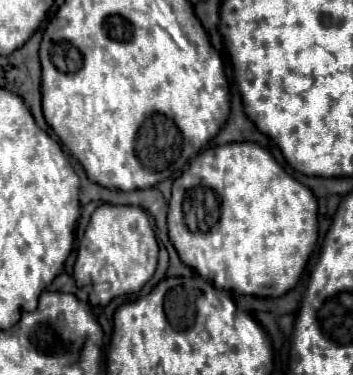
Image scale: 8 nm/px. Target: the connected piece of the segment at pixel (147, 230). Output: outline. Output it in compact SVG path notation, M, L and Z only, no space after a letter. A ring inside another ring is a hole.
M99 206L85 230L77 250L75 282L79 288L91 286L89 302L93 306L107 306L113 298L139 292L155 274L159 246L147 214L139 206Z

